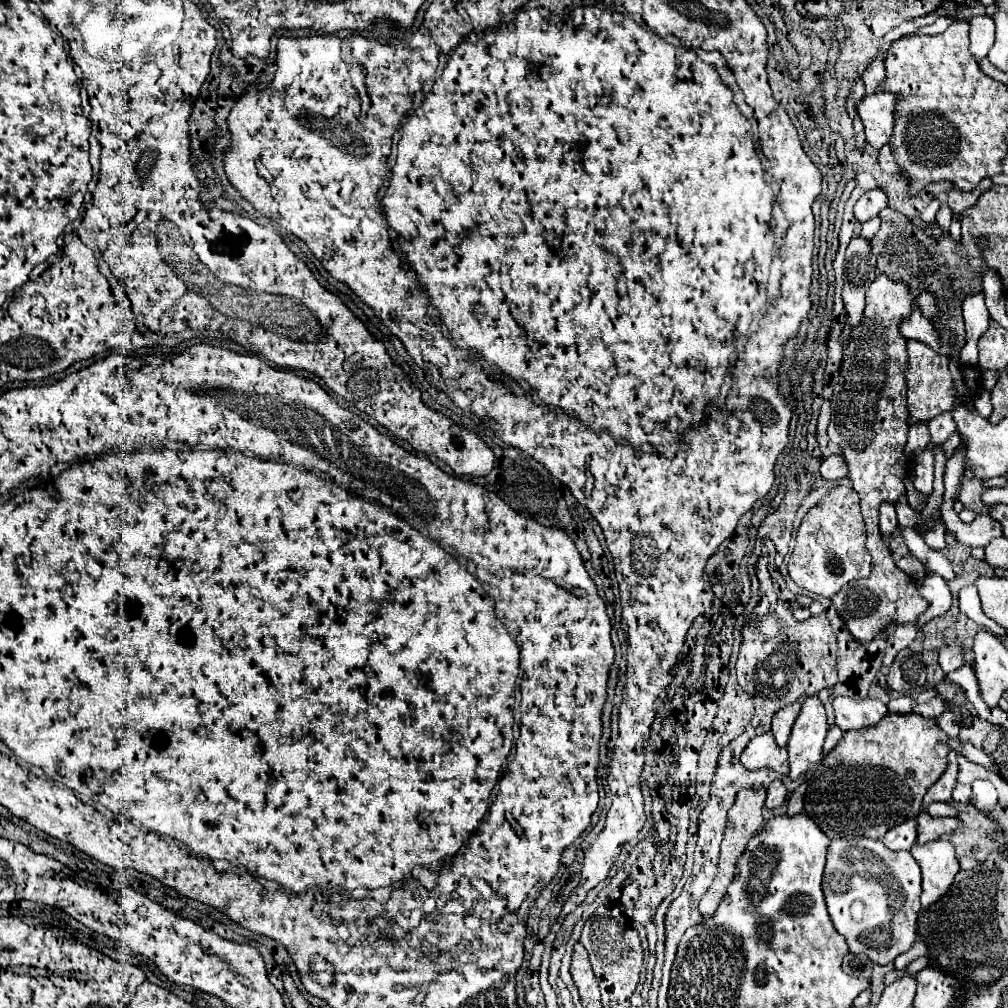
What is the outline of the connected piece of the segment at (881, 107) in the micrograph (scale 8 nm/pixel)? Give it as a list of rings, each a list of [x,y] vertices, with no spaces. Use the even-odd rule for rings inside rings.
[[[876,92],[876,94],[864,96],[856,104],[856,112],[864,126],[866,142],[876,150],[888,144],[888,136],[892,136],[894,104],[896,104],[896,96],[892,96],[890,92]]]

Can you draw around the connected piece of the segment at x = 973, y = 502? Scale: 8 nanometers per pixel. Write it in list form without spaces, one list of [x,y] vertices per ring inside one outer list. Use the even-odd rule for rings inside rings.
[[[962,478],[962,490],[960,490],[960,502],[966,510],[974,510],[976,514],[988,514],[988,506],[982,506],[980,496],[986,488],[982,486],[982,480],[966,480]]]

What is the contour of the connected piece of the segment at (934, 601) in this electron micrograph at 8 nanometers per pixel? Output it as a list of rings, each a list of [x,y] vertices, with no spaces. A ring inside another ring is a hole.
[[[926,576],[920,582],[920,594],[926,596],[926,600],[930,602],[930,606],[928,606],[928,610],[922,616],[918,616],[916,628],[922,628],[934,616],[946,614],[948,608],[950,608],[950,604],[952,604],[952,596],[950,596],[948,582],[942,576]]]

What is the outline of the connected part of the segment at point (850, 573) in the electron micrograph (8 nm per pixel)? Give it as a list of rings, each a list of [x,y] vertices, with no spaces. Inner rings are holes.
[[[840,484],[804,516],[796,534],[796,546],[790,552],[788,574],[802,590],[832,598],[850,580],[870,576],[870,556],[864,540],[866,532],[858,492]]]

